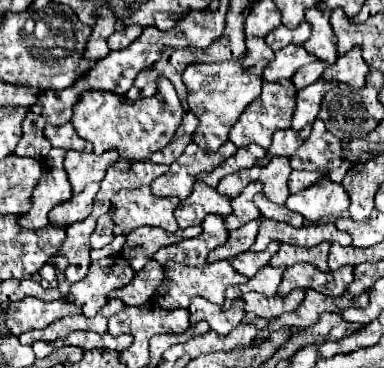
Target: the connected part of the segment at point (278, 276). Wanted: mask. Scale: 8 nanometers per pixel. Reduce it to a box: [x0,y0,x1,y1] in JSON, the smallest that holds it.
[240,266,284,296]

